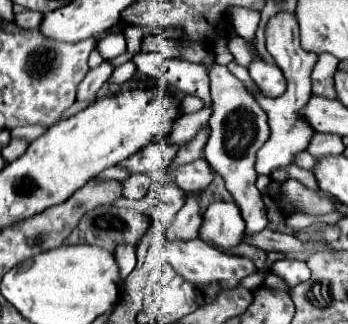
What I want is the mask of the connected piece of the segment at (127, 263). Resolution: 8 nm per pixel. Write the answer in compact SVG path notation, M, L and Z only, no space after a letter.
M118 247L116 249L116 263L120 267L120 279L124 285L126 277L130 275L130 271L136 265L136 247Z

